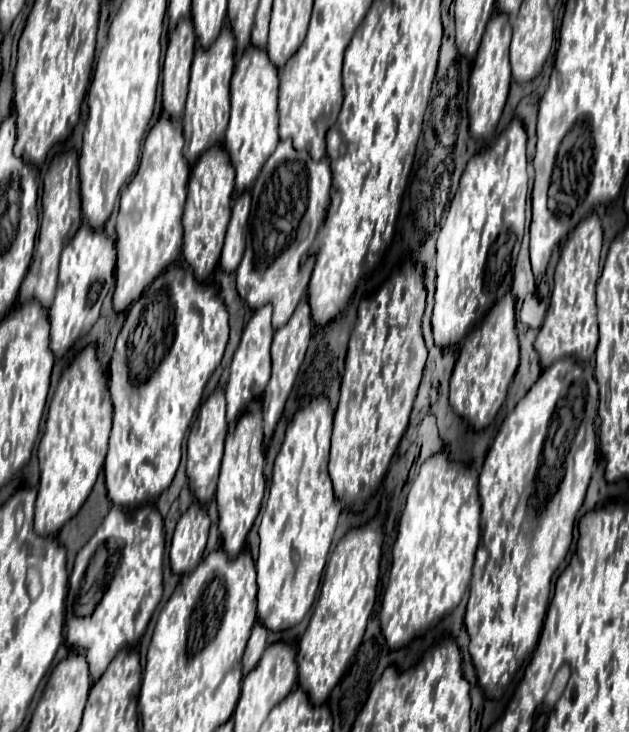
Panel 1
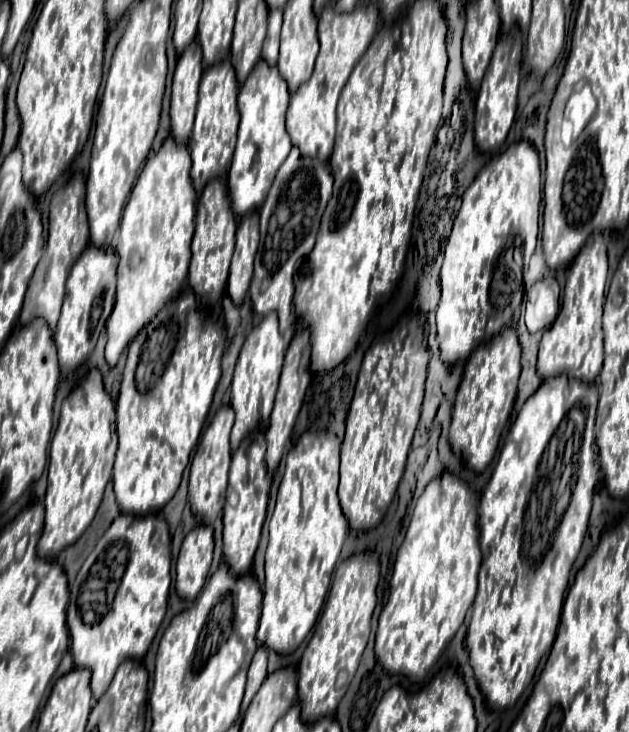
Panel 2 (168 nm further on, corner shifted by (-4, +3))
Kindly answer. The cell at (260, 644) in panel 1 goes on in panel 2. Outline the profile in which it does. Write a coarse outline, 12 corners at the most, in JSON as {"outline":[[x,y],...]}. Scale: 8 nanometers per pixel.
{"outline":[[258,647],[246,683],[246,695],[240,715],[268,677],[268,653]]}

